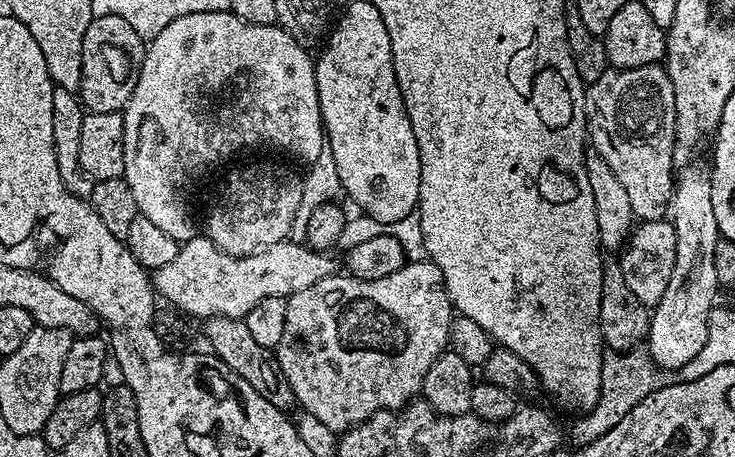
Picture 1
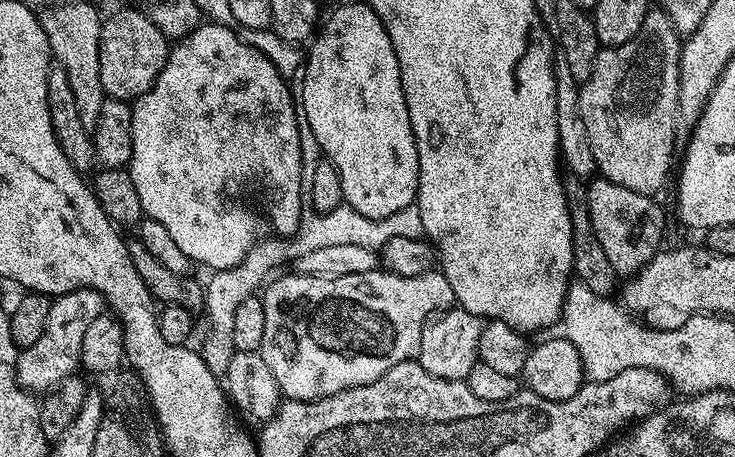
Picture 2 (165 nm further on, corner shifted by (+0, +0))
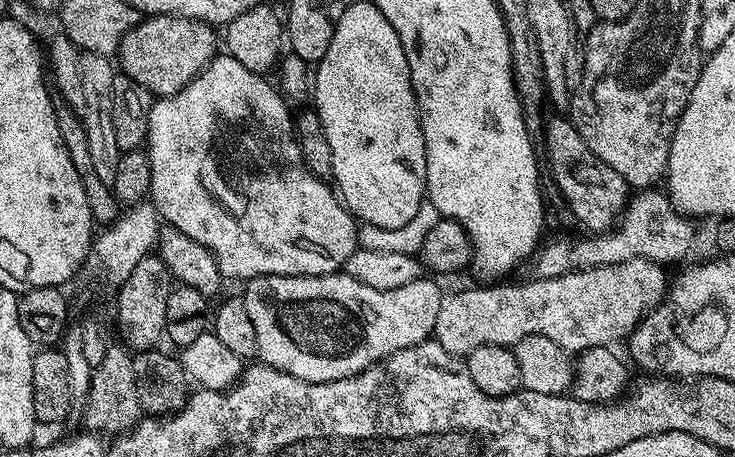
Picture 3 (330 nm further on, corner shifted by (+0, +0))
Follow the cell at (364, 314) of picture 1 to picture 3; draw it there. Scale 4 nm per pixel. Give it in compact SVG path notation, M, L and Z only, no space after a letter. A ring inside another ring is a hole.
M347 274L253 276L243 288L246 310L250 310L258 333L259 359L271 368L306 382L330 382L357 376L391 352L415 348L432 336L442 299L439 286L427 278L410 282L410 286L401 286L399 290L374 290L374 286L362 286L362 282Z

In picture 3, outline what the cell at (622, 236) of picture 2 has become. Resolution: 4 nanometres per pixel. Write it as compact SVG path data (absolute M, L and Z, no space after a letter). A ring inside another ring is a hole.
M556 114L556 117L549 119L547 123L544 125L544 146L543 151L545 153L548 152L548 164L552 167L552 172L550 172L551 179L555 180L556 185L558 186L558 190L561 194L564 195L564 202L565 205L571 210L573 221L578 225L581 224L581 229L587 230L589 233L592 234L603 234L613 228L616 227L618 221L623 217L625 208L628 207L628 202L630 199L630 185L626 183L626 181L622 178L622 174L618 174L618 170L614 170L610 166L606 166L606 162L602 162L602 158L598 158L593 154L590 150L590 146L586 146L586 138L582 138L582 134L578 134L578 130L573 126L571 119L565 118L564 120L562 117L563 115Z

